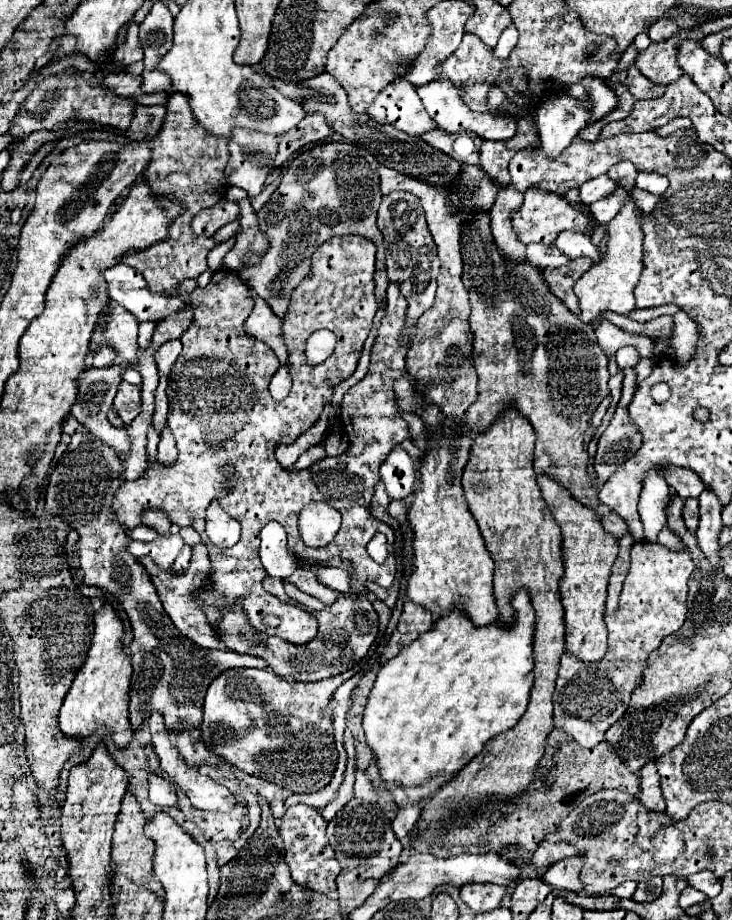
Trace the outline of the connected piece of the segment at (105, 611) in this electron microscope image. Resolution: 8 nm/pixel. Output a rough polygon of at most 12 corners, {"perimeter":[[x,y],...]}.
{"perimeter":[[103,603],[59,713],[65,735],[107,727],[125,747],[131,657]]}

